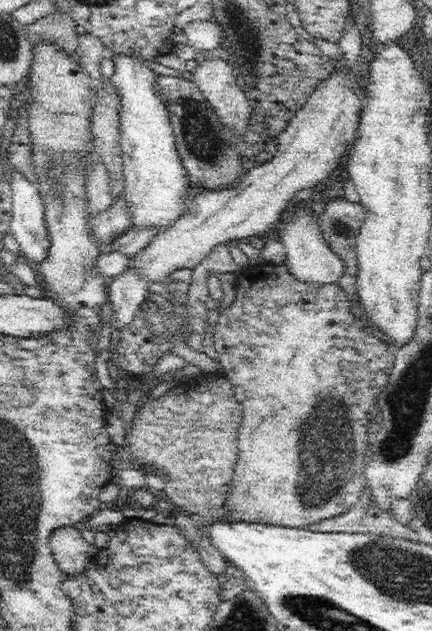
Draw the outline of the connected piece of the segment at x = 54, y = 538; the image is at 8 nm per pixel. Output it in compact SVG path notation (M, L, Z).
M72 526L56 528L49 538L58 567L69 575L80 575L92 564L92 546Z

